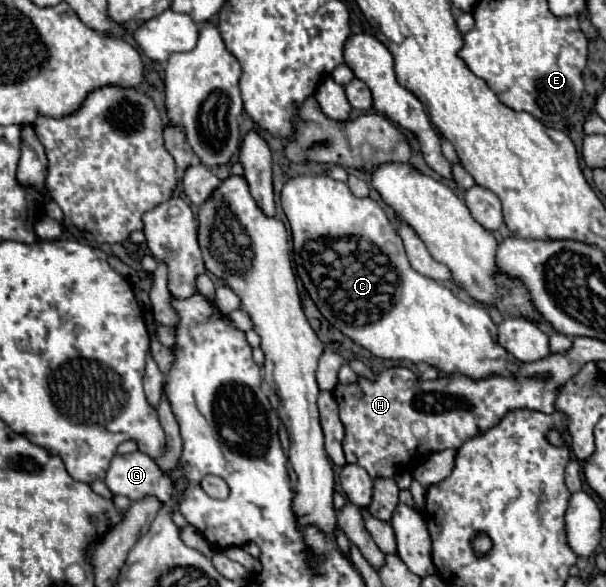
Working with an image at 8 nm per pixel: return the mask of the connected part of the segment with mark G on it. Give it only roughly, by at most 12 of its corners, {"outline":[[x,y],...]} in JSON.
{"outline":[[143,452],[115,454],[105,476],[131,502],[171,498],[171,472]]}

